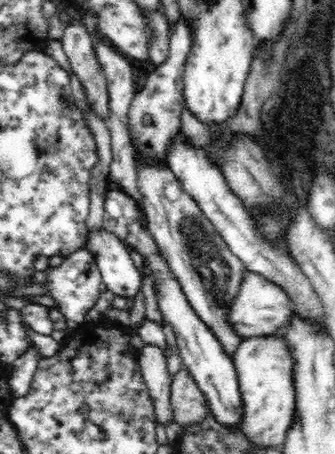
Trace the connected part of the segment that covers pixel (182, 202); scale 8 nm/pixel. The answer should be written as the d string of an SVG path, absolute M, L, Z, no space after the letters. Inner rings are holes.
M134 148L138 189L143 194L145 214L147 215L149 234L152 235L158 252L166 259L170 273L180 283L189 305L197 317L218 338L218 343L228 357L234 356L244 338L235 330L228 314L243 282L247 267L228 248L227 243L217 235L213 223L206 219L203 211L184 190L180 178L163 164L141 158ZM174 182L174 196L165 196L166 184Z

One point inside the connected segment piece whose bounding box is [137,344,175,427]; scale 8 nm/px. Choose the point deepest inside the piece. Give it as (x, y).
(155, 373)

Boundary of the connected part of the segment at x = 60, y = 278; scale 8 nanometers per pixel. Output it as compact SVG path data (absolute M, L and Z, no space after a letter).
M85 245L68 255L56 268L46 270L47 291L56 302L59 311L66 317L65 330L73 331L85 322L86 313L94 307L100 294L101 273L94 259L94 253Z

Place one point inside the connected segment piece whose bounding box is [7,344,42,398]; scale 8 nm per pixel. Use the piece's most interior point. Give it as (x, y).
(22, 370)

